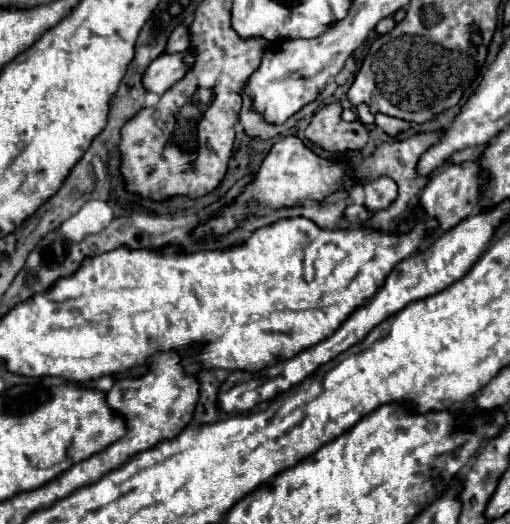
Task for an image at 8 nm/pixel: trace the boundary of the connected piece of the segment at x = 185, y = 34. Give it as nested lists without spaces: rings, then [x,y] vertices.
[[[178,25],[170,39],[168,39],[168,47],[166,47],[166,53],[180,53],[180,51],[186,51],[190,47],[190,29],[186,25]]]

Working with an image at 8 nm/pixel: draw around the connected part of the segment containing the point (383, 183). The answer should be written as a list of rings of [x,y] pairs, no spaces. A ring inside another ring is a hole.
[[[380,177],[380,179],[368,181],[364,185],[364,193],[366,193],[364,205],[370,211],[380,211],[380,209],[388,209],[388,205],[392,205],[392,201],[396,201],[398,189],[390,177]]]

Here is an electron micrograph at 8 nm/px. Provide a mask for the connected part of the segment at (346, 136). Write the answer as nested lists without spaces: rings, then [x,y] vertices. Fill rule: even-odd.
[[[338,103],[326,105],[320,111],[314,113],[312,121],[306,127],[306,137],[334,153],[344,153],[344,151],[356,151],[366,145],[368,141],[368,131],[360,121],[346,123],[342,121],[342,107]]]

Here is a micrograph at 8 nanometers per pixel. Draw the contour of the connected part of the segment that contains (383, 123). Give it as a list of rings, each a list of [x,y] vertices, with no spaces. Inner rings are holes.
[[[376,113],[376,125],[382,127],[388,135],[398,135],[400,131],[406,131],[410,127],[408,121],[396,119],[396,117],[390,117],[390,115],[384,115],[384,113]]]

